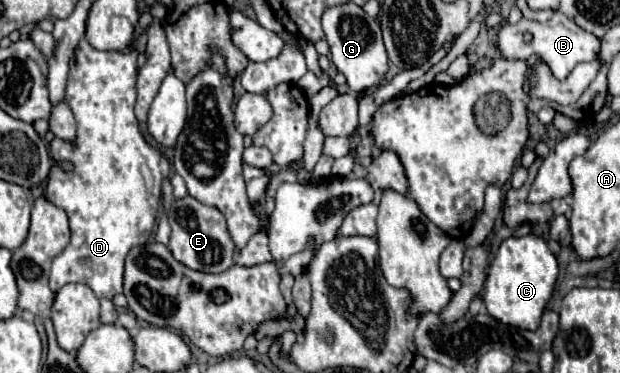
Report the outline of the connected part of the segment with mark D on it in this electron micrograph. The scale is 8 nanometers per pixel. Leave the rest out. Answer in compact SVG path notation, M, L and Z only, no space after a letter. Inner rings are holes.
M85 39L79 41L75 49L75 59L69 67L65 101L71 107L77 121L77 135L71 145L67 141L51 141L51 157L55 161L71 161L75 165L73 173L65 173L53 167L45 187L45 199L63 209L69 215L71 241L53 259L51 265L51 289L59 291L67 283L85 283L101 299L113 299L123 291L123 263L131 247L145 245L153 233L159 203L161 203L161 183L169 175L167 159L145 143L139 123L133 115L133 105L137 97L137 53L119 51L97 51Z

